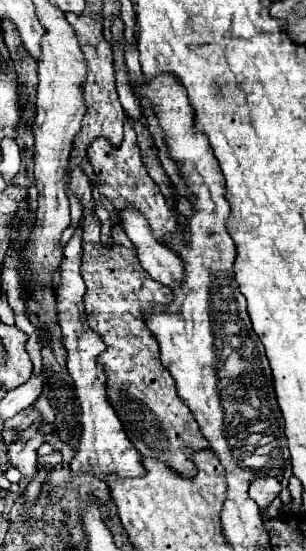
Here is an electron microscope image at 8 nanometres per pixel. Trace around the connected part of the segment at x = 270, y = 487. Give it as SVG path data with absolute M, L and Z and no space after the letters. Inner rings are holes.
M273 477L255 479L249 487L249 495L259 505L259 509L267 509L271 505L271 501L279 497L279 493L281 493L281 483Z

